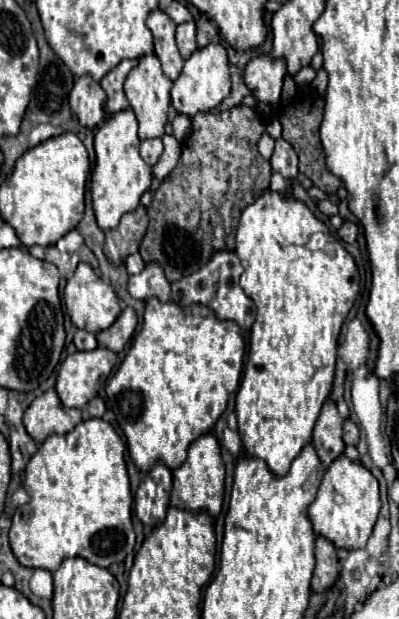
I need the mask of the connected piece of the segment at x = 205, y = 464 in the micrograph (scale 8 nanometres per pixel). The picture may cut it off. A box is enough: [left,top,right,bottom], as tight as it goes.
[170,433,224,517]

